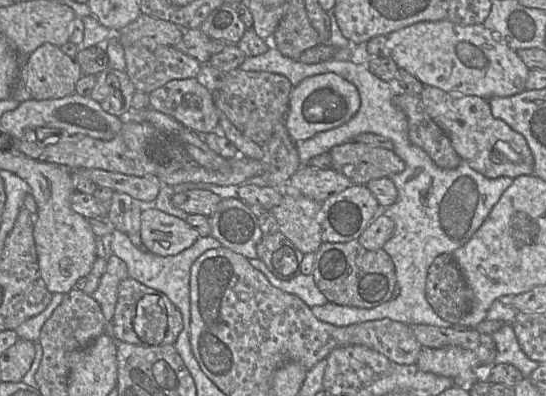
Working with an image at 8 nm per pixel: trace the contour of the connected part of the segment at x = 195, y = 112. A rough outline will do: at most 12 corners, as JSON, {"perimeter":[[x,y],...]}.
{"perimeter":[[196,78],[149,93],[150,107],[205,135],[220,111]]}

